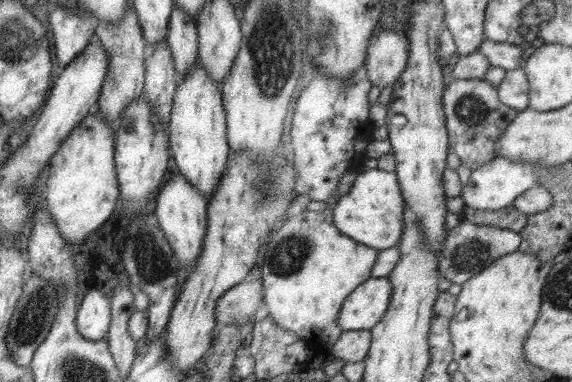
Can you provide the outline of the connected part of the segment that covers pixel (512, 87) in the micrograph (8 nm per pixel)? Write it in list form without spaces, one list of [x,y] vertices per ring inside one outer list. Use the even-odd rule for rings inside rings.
[[[524,69],[507,71],[503,82],[498,85],[498,98],[507,107],[521,110],[529,105],[529,85]]]

